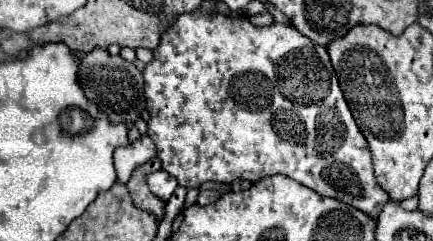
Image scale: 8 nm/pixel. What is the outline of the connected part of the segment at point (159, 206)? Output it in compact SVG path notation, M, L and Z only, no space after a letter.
M152 159L150 163L144 163L142 167L138 167L138 169L132 173L132 177L130 177L128 185L126 185L128 191L130 191L130 197L132 197L132 201L134 201L134 205L136 205L136 207L142 207L142 209L148 211L148 213L152 213L158 221L164 219L166 203L164 203L162 199L156 199L156 195L150 193L150 189L148 189L148 185L146 185L144 177L146 177L146 173L158 171L160 167L162 167L162 163L158 161L158 159Z

